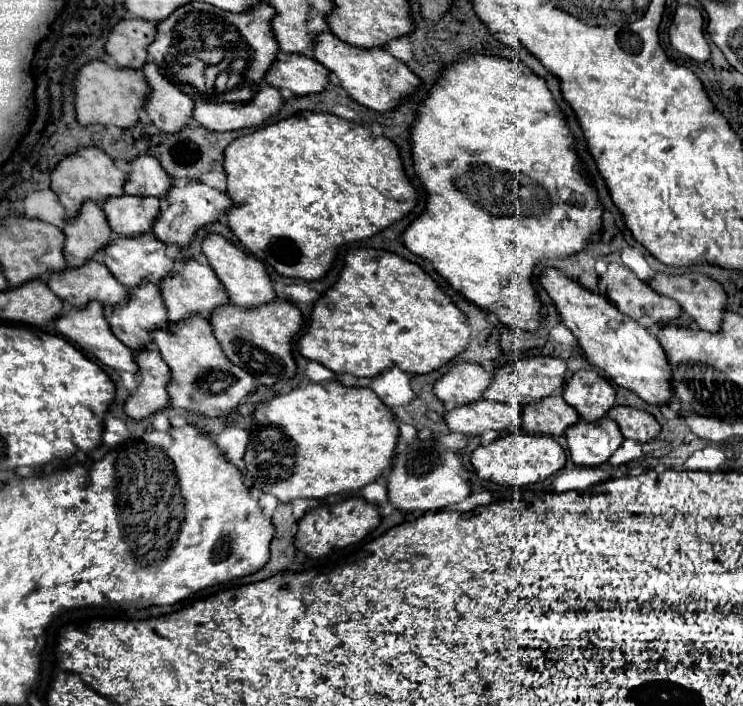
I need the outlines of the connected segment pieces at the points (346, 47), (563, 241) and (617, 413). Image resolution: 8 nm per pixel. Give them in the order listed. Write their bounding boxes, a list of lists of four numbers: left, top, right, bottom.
[[312,31,422,113],[402,55,602,333],[608,407,660,443]]

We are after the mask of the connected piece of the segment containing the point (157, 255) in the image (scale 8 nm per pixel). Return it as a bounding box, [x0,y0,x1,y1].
[102,235,178,289]

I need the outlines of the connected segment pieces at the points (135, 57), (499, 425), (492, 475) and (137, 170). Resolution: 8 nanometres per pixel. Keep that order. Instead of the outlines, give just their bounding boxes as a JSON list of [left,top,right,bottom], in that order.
[[106,19,156,69],[446,401,520,435],[470,433,566,487],[124,155,172,199]]

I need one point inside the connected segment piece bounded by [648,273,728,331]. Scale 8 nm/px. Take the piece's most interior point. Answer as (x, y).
(705, 301)

